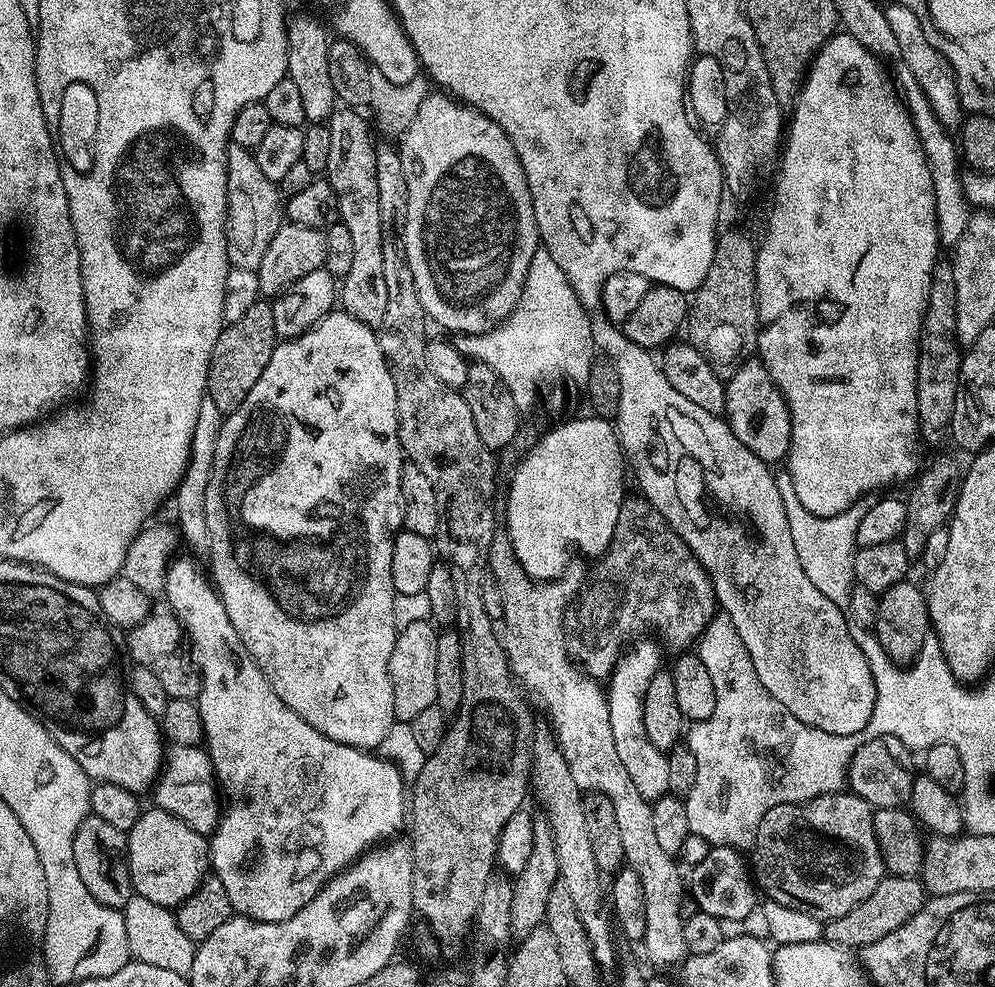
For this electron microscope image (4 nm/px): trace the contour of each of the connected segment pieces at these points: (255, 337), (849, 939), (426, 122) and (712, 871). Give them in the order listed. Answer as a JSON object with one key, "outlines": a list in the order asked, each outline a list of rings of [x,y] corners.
{"outlines":[[[[262,298],[257,304],[250,306],[250,310],[246,310],[246,318],[225,324],[210,358],[206,393],[207,399],[212,400],[222,414],[238,410],[238,406],[246,402],[246,394],[250,394],[250,390],[254,390],[254,382],[262,378],[262,370],[266,370],[270,354],[274,354],[277,343],[274,310],[267,299]]],[[[885,875],[870,898],[854,906],[850,914],[842,914],[842,918],[834,918],[823,925],[823,939],[849,950],[865,948],[870,942],[878,942],[878,938],[886,938],[886,934],[894,934],[894,930],[910,922],[910,918],[922,910],[925,901],[926,889],[917,877]]],[[[433,91],[418,106],[418,114],[414,122],[404,131],[399,141],[402,166],[406,170],[406,194],[408,195],[408,209],[406,222],[402,229],[406,262],[410,262],[410,271],[414,274],[414,287],[418,290],[418,298],[424,307],[424,315],[433,325],[445,328],[448,332],[461,332],[461,337],[481,336],[483,332],[494,330],[514,311],[520,301],[520,295],[526,282],[526,274],[530,270],[530,258],[534,258],[540,244],[540,235],[536,229],[534,206],[530,186],[526,182],[526,174],[522,170],[522,162],[510,142],[510,138],[488,116],[483,116],[476,108],[460,103],[459,100],[445,94],[443,91]]],[[[712,846],[707,854],[706,858],[702,862],[693,865],[688,874],[688,892],[696,902],[695,907],[706,914],[710,914],[711,917],[717,917],[721,922],[728,921],[740,921],[745,920],[750,913],[757,909],[758,901],[756,902],[756,896],[758,897],[758,890],[747,860],[747,857],[736,848],[724,847],[724,846]]]]}

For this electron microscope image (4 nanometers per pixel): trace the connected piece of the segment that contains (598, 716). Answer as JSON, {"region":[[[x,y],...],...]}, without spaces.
{"region":[[[506,538],[493,539],[488,551],[486,568],[502,594],[502,610],[504,611],[502,639],[504,653],[508,655],[508,664],[512,667],[513,677],[530,693],[535,707],[539,711],[540,708],[544,711],[549,724],[547,727],[555,736],[556,744],[562,750],[562,758],[566,758],[566,766],[581,793],[601,792],[606,794],[606,798],[610,798],[610,803],[614,806],[614,815],[618,822],[627,867],[633,868],[638,874],[638,878],[642,880],[642,891],[646,894],[646,934],[642,941],[644,952],[660,968],[668,968],[676,963],[679,965],[688,956],[686,938],[682,938],[685,919],[682,915],[680,916],[680,907],[684,904],[684,898],[686,900],[686,880],[683,875],[680,877],[681,865],[673,856],[666,854],[662,846],[658,846],[654,835],[651,803],[646,798],[642,798],[642,794],[638,794],[634,782],[630,782],[630,774],[626,774],[626,766],[622,766],[618,758],[618,749],[614,747],[614,733],[610,731],[608,698],[601,681],[589,676],[573,659],[570,655],[570,644],[566,639],[566,632],[564,636],[564,615],[567,612],[569,615],[570,605],[582,588],[580,572],[576,566],[572,566],[559,580],[547,582],[531,580],[516,560],[512,544]]]}

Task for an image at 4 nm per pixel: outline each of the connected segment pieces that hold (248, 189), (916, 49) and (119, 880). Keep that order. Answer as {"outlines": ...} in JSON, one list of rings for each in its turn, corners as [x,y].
{"outlines":[[[[229,143],[226,156],[226,186],[228,187],[228,217],[226,218],[226,254],[231,267],[242,270],[256,270],[262,262],[262,254],[266,254],[266,246],[270,246],[274,234],[278,234],[281,224],[286,220],[286,208],[282,203],[282,193],[277,181],[266,178],[258,167],[255,151],[246,146]]],[[[899,2],[887,5],[884,13],[886,22],[890,22],[890,30],[894,30],[894,39],[898,41],[899,60],[906,62],[906,66],[910,66],[910,74],[914,74],[915,81],[922,88],[922,94],[926,94],[926,102],[930,102],[930,110],[934,110],[934,114],[938,114],[938,122],[942,122],[949,130],[955,129],[962,120],[962,107],[954,70],[947,58],[937,50],[936,45],[926,38],[924,27],[920,21],[921,13],[911,9],[910,6],[902,6]]],[[[89,814],[78,826],[78,830],[74,834],[74,866],[78,866],[78,875],[81,876],[82,882],[86,882],[86,890],[90,890],[90,894],[94,894],[94,898],[98,898],[98,902],[102,902],[102,906],[122,910],[126,906],[126,902],[130,902],[134,893],[128,869],[128,837],[114,826],[109,826],[103,818]]]]}

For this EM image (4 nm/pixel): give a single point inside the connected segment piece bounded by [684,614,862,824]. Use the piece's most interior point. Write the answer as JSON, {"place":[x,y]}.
{"place":[752,754]}

